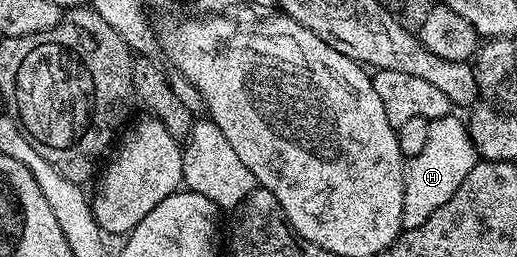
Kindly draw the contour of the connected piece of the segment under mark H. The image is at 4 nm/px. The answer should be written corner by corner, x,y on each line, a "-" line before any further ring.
456,116
437,118
431,122
429,140
425,149
417,152
417,156
406,159
403,168
403,228
417,228
417,224
425,224
457,188
461,188
461,180
469,176
469,168
477,161
475,145
466,121

